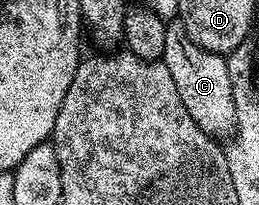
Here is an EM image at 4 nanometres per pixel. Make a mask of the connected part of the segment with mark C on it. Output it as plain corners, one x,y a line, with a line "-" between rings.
175,19
168,24
162,63
165,67
169,67
169,75
173,75
173,83
177,83
177,95
181,95
181,103
185,103
185,111
189,111
193,123
197,123
197,127
201,127
205,135
216,139
233,138
238,123
237,107
234,106
237,85
234,80
231,82
231,69
227,66
227,61
228,58
224,54
210,53
201,48
183,29
182,21

